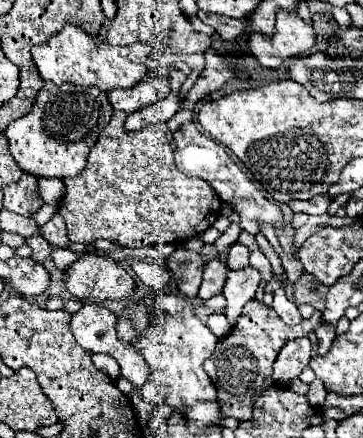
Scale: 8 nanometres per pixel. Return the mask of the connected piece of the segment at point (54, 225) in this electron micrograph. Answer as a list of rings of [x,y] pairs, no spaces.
[[[56,214],[50,222],[46,222],[42,226],[42,232],[50,244],[54,244],[58,248],[68,248],[70,240],[66,236],[66,224],[64,224],[64,218],[60,214]]]

